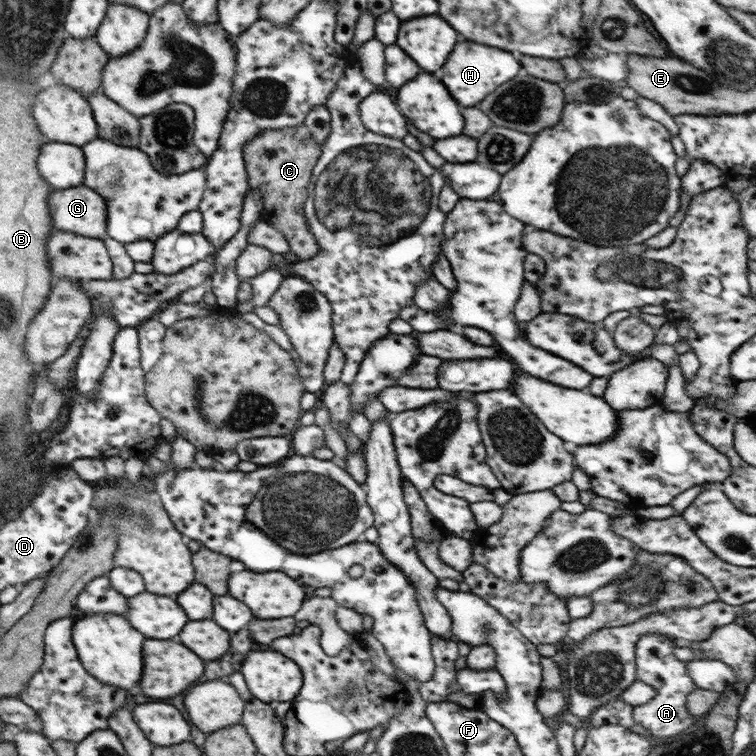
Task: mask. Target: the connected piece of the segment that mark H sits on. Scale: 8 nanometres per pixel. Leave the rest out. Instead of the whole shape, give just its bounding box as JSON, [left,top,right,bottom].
[434,40,520,106]

